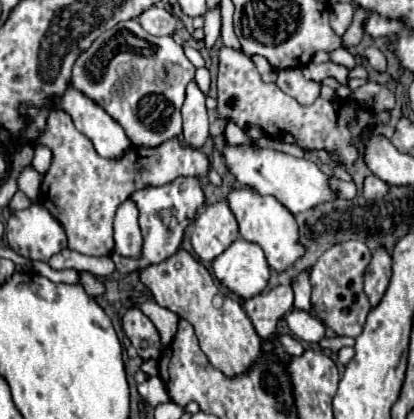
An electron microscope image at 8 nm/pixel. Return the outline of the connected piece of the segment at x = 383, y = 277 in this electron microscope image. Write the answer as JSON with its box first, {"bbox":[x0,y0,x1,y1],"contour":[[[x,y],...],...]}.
{"bbox":[364,248,392,306],"contour":[[[378,248],[372,254],[372,262],[366,270],[366,278],[364,278],[364,292],[370,298],[370,304],[376,306],[380,302],[380,298],[384,296],[388,282],[390,282],[390,272],[392,272],[392,258],[386,252],[386,248]]]}

